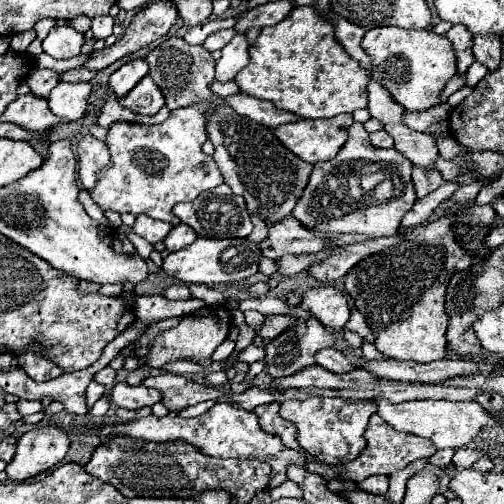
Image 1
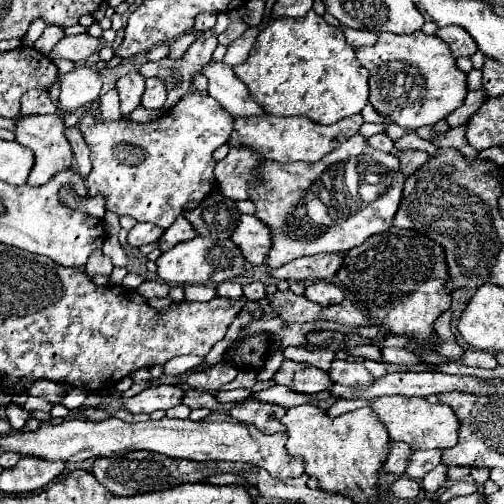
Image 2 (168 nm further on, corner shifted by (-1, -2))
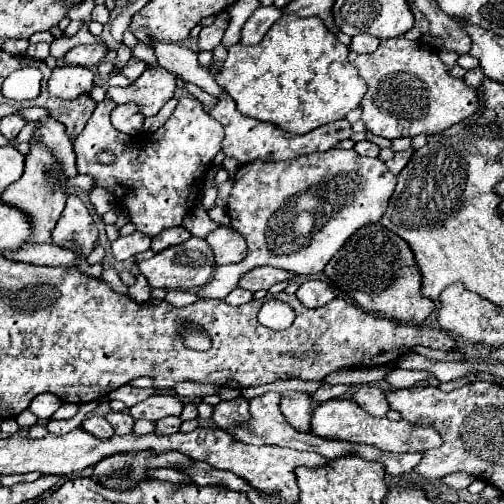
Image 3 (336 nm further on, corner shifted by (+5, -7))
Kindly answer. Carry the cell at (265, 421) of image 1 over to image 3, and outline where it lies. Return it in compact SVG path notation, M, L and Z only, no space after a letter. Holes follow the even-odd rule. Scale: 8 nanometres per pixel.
M243 397L231 399L231 401L221 401L219 405L215 405L215 411L211 415L211 419L215 421L217 427L233 427L239 421L247 421L249 419L249 403Z

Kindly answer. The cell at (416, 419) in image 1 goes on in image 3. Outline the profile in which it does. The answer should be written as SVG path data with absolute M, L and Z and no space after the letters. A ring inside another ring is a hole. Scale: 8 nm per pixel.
M331 399L325 401L311 411L311 431L321 435L323 439L339 439L339 441L353 441L353 443L367 443L381 451L389 453L405 453L405 451L427 451L435 449L443 443L439 433L433 427L419 427L405 419L389 421L387 417L371 417L367 415L355 401L351 399Z

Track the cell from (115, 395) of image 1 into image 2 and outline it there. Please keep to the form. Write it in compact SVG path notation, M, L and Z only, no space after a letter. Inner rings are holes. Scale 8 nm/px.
M151 386L143 390L141 394L135 394L131 398L123 398L123 408L137 414L145 412L151 414L153 410L169 410L181 402L181 396L185 394L179 386Z

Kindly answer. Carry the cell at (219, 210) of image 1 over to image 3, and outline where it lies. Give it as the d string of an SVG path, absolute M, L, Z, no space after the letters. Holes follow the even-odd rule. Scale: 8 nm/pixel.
M195 209L195 211L191 211L185 219L183 219L183 227L191 233L191 235L195 235L195 237L205 237L209 231L213 231L215 227L217 227L217 223L215 221L211 221L209 219L209 215L207 215L207 211L205 209Z

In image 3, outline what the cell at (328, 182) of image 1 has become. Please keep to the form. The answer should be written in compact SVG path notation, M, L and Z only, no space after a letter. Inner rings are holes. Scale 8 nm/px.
M329 149L325 153L301 155L289 161L253 161L241 165L239 171L235 173L235 183L227 203L227 215L233 219L231 221L233 229L245 235L249 249L247 257L237 265L217 267L213 281L209 281L205 287L199 287L195 295L201 299L225 299L229 291L237 287L239 277L245 271L251 271L261 265L285 269L293 275L315 275L323 271L327 261L343 247L343 243L353 235L353 231L381 219L381 215L387 209L387 201L393 195L393 189L395 189L395 175L385 167L385 163L381 159L361 157L353 149L347 151ZM303 211L315 215L317 229L297 229L297 217Z

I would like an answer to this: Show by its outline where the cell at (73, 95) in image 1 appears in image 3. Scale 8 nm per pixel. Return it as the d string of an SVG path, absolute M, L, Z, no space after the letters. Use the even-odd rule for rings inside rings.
M57 65L49 79L49 93L61 99L77 99L93 89L95 73L87 67Z

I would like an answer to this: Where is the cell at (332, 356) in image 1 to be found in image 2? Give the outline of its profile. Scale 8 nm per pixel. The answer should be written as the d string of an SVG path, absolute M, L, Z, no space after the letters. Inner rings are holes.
M333 360L329 376L333 382L343 386L361 386L367 388L373 382L373 376L365 370L361 360Z

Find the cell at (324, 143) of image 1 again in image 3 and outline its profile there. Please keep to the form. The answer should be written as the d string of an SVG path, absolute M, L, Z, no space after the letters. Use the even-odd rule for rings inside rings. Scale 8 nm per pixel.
M219 95L217 97L217 107L211 109L211 117L217 119L223 129L225 129L225 139L223 139L223 153L227 157L235 157L239 163L251 163L251 161L285 161L285 159L295 159L299 155L307 155L307 153L315 153L315 151L327 151L331 149L335 143L349 139L351 137L351 123L347 119L337 119L333 123L321 125L305 135L289 135L285 131L281 131L279 127L271 125L271 123L263 123L263 121L255 121L251 117L245 117L237 111L233 99L229 95Z

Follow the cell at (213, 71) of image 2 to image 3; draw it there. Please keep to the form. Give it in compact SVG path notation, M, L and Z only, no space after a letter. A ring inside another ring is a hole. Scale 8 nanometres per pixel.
M141 27L141 31L133 33L137 37L139 43L145 43L149 49L155 51L157 63L161 67L165 67L167 71L179 75L183 81L189 81L193 85L199 85L203 91L211 93L211 95L219 95L223 93L223 89L217 85L215 75L211 75L207 71L207 67L201 67L197 63L197 53L193 53L191 49L185 49L181 45L173 45L173 43L157 43L149 39L149 31L145 31Z

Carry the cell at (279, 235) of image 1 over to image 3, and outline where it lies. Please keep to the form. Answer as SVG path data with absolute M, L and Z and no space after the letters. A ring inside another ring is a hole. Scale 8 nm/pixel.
M217 227L211 231L205 241L213 249L215 255L215 265L229 265L229 263L239 263L247 255L247 243L243 235L237 231L229 231L225 227Z

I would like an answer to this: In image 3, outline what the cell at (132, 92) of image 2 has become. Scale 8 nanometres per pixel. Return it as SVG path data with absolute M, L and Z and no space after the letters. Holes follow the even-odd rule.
M133 103L117 105L111 113L111 123L117 131L127 135L139 135L143 131L143 115L139 107L133 107Z

